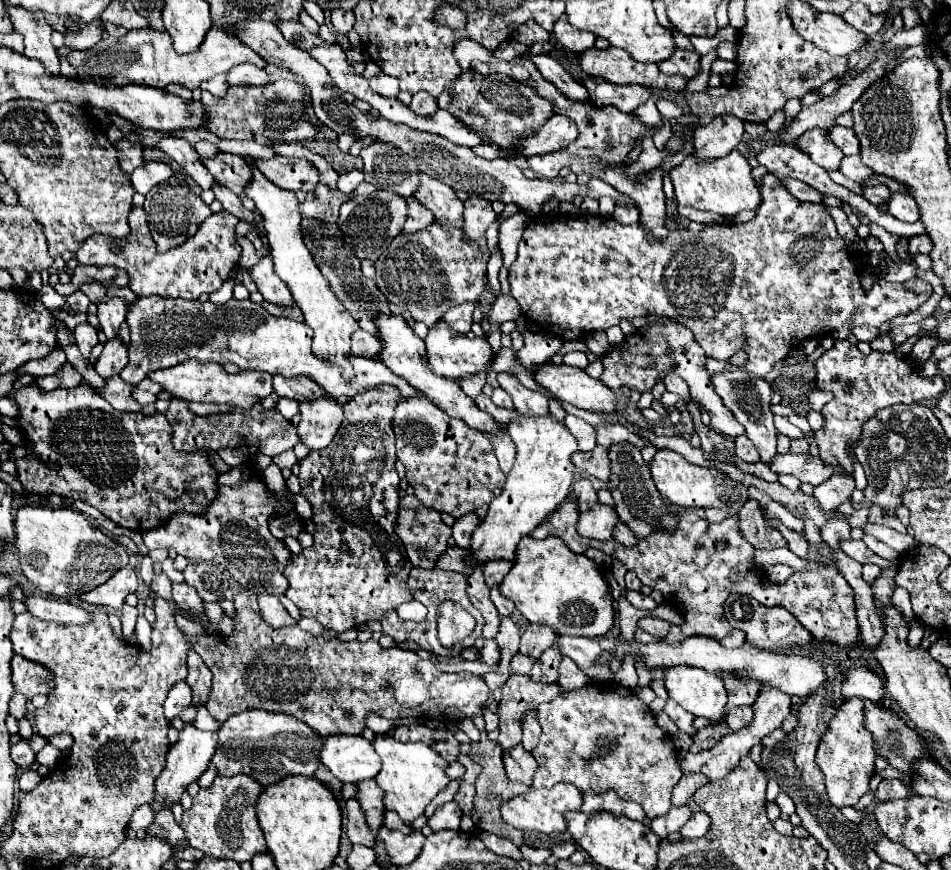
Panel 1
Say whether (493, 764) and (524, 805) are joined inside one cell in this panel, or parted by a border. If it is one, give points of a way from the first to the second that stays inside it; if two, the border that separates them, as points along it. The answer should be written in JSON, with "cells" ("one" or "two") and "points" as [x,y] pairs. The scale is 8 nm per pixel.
{"cells":"two","points":[[526,834],[522,830],[509,826],[503,820],[501,806],[505,802],[511,801],[511,798],[526,794],[530,787]]}

